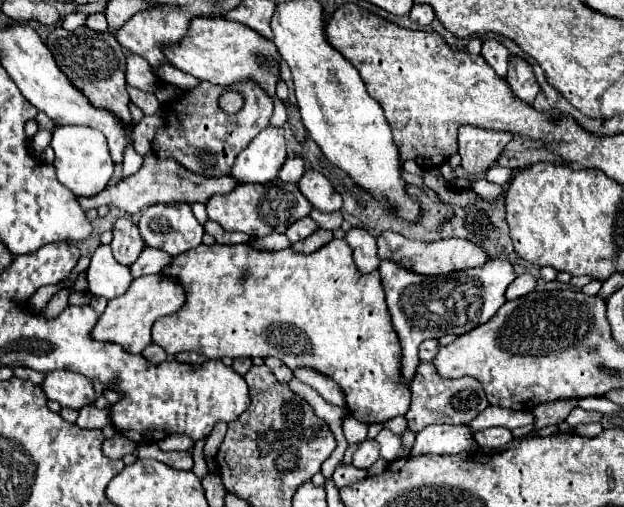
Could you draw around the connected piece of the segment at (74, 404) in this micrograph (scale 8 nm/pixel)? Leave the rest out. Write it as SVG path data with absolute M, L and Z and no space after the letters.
M68 370L48 372L42 388L50 400L56 400L60 406L74 410L90 406L96 400L96 390L92 380L78 372L68 372Z

